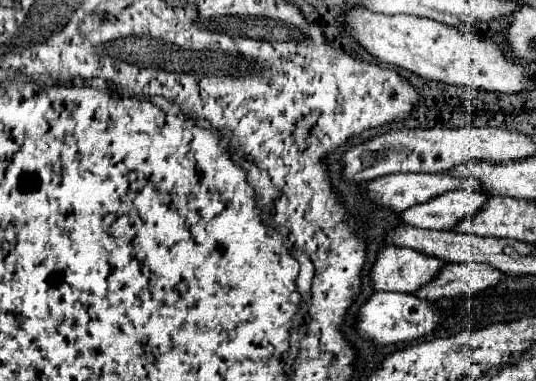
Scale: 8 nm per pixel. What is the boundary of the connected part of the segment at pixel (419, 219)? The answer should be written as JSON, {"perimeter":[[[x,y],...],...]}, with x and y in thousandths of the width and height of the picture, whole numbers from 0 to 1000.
{"perimeter":[[[851,496],[843,507],[825,507],[806,528],[761,543],[746,559],[746,575],[757,591],[776,591],[784,601],[840,606],[862,570],[888,564],[903,528],[903,507],[873,507],[873,496]]]}

